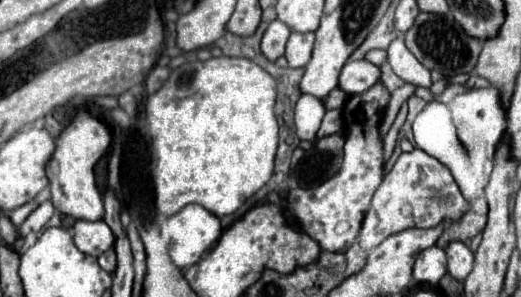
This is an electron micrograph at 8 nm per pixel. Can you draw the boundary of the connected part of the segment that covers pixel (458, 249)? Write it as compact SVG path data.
M452 241L446 247L446 255L448 255L448 273L454 279L464 281L474 265L474 253L470 251L470 247L462 241Z

